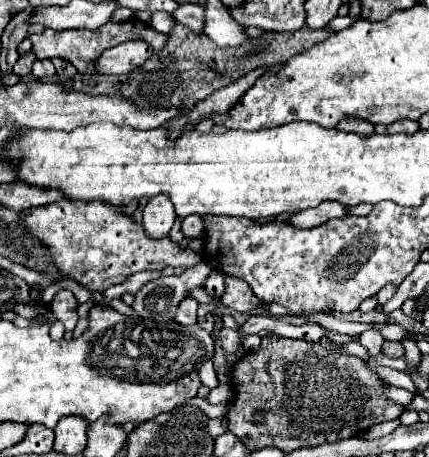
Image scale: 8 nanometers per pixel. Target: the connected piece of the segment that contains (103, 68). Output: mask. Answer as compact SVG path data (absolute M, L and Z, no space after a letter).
M126 41L112 47L98 58L98 73L122 75L140 67L154 53L152 45L144 41Z

